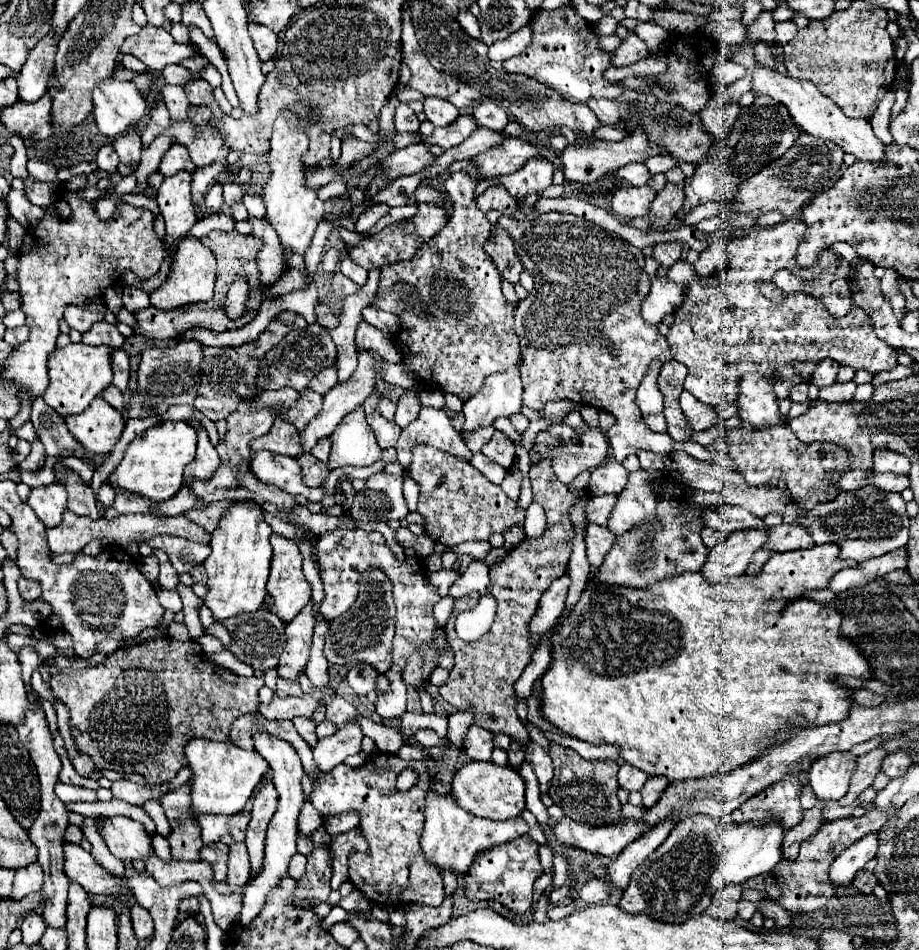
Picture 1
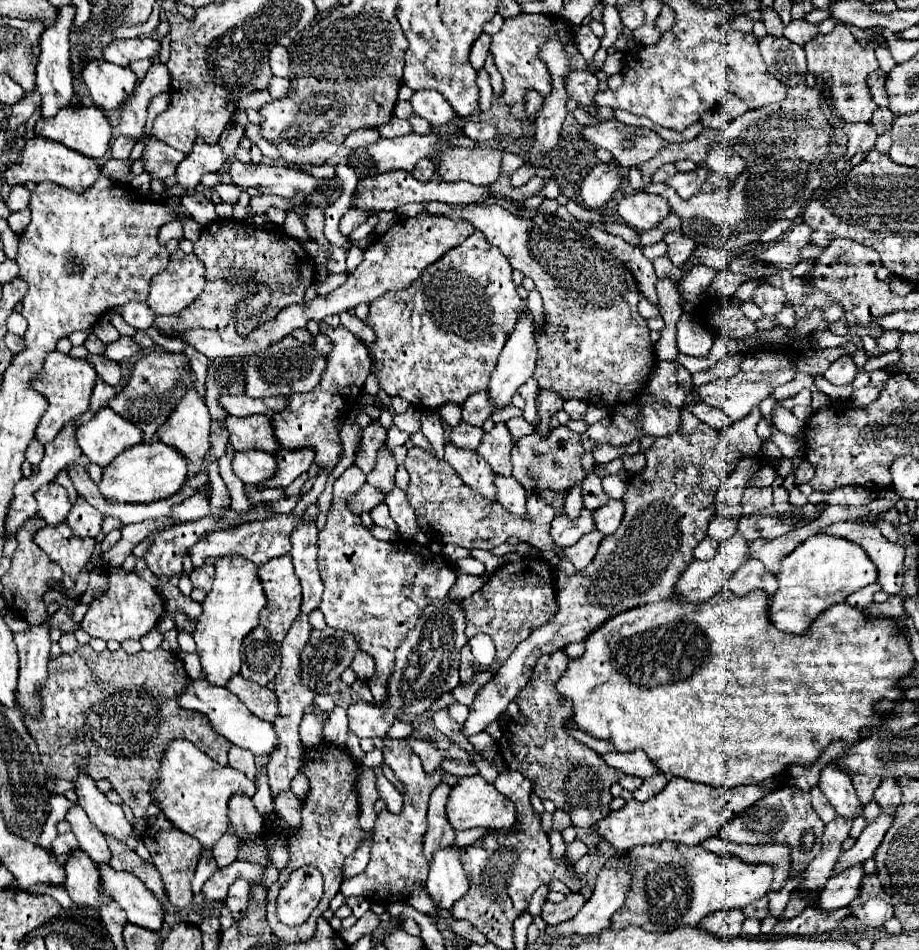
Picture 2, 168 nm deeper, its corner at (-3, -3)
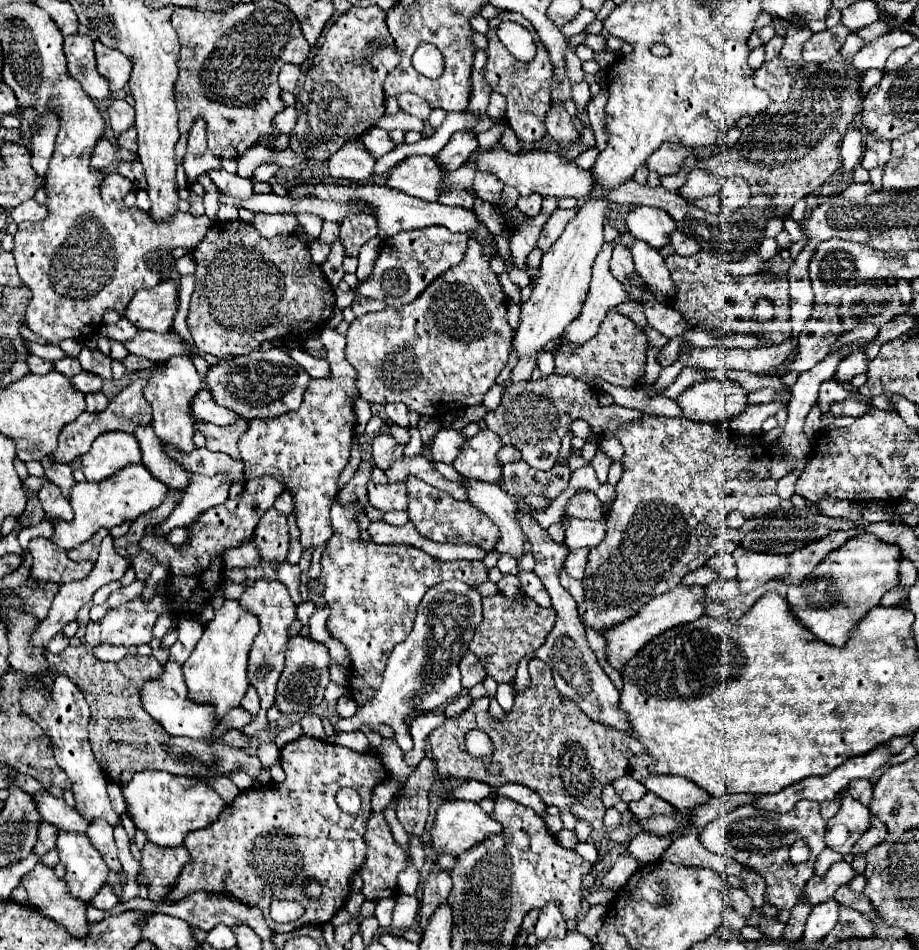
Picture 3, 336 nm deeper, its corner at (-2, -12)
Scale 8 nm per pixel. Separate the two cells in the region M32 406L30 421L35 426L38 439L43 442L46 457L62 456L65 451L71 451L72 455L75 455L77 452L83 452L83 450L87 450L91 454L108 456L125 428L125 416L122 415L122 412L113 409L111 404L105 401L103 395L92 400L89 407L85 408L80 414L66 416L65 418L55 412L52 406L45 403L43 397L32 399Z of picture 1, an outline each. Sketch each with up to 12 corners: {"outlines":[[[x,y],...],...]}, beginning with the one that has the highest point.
{"outlines":[[[99,396],[65,417],[91,454],[108,456],[126,418]],[[32,399],[30,421],[46,457],[86,450],[67,429],[65,418]]]}

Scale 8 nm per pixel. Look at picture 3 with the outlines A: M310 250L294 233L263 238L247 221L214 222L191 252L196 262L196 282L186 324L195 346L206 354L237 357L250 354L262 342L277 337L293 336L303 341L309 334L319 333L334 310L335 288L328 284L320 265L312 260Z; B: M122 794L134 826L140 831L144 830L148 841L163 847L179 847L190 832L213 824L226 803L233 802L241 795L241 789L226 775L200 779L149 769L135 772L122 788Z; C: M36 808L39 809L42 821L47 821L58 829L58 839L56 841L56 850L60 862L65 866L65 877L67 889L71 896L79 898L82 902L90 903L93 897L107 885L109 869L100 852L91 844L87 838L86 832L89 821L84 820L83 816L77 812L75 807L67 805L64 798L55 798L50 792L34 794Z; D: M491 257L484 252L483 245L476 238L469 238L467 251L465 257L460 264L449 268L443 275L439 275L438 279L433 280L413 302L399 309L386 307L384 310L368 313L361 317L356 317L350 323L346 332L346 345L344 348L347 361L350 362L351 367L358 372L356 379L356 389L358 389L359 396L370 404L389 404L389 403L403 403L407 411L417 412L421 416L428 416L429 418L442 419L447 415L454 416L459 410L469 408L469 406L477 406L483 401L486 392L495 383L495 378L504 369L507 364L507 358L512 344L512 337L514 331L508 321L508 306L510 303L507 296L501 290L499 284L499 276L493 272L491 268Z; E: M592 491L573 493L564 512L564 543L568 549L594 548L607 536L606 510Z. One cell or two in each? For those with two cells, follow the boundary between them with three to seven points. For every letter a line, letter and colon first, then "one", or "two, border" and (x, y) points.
A: one
B: two, border (206, 779), (215, 791), (226, 802)
C: two, border (58, 831), (72, 831), (85, 833)
D: one
E: two, border (564, 515), (568, 514), (588, 519), (604, 517)

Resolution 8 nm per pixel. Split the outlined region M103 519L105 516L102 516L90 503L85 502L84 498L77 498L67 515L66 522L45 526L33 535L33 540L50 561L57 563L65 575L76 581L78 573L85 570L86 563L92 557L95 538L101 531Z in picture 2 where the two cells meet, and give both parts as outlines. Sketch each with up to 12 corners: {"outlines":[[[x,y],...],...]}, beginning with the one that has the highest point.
{"outlines":[[[77,498],[66,518],[76,538],[96,538],[100,511]],[[66,522],[33,540],[73,581],[85,570],[95,538],[76,538]]]}

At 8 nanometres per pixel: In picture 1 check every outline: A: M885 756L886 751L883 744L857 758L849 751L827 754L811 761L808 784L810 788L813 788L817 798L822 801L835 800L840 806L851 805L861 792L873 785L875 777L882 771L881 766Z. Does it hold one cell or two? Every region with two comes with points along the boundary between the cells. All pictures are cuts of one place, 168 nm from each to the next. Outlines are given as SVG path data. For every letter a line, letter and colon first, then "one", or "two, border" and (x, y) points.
A: two, border (857, 758), (856, 769), (848, 780), (847, 791), (838, 801)

